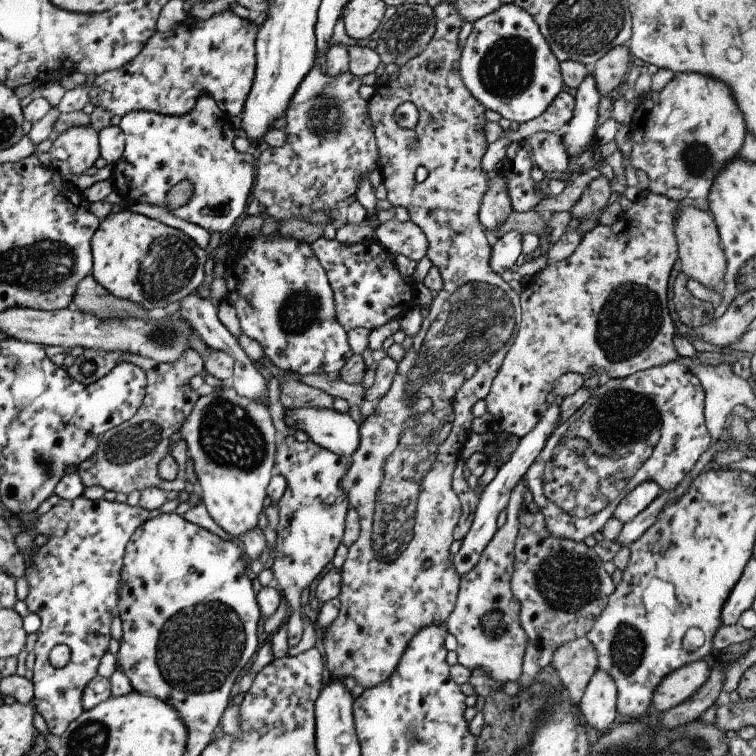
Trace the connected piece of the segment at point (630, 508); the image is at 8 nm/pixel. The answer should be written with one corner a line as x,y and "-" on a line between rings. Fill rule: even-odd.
649,480
649,482
638,484
631,492
621,498
615,506
612,516
625,524
625,522
637,516
648,504
651,504
659,496
659,493
660,488
657,486
657,482

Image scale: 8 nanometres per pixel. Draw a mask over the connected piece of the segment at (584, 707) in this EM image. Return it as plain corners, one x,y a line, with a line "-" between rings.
596,668
579,701
583,720
597,734
607,732
615,720
616,702
617,688
611,676

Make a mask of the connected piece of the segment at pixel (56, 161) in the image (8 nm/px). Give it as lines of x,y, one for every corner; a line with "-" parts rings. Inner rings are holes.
90,126
69,128
52,141
48,149
50,167
61,176
68,174
83,174
93,166
100,156
98,152
98,132

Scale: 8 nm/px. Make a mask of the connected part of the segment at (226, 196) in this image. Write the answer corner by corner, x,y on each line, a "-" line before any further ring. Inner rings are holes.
201,96
197,103
185,116
167,116
153,111
129,111
121,117
118,124
124,136
124,149
121,159
116,161
110,175
115,191
127,205
151,204
159,208
165,206
165,194
182,180
187,180
193,186
193,194
187,204
171,208
169,212
175,218
196,224
210,232
220,234
223,239
238,224
244,216
246,205
251,199
251,188
254,180
255,157
253,151
241,153
233,148
233,127
229,115
215,106
209,96

